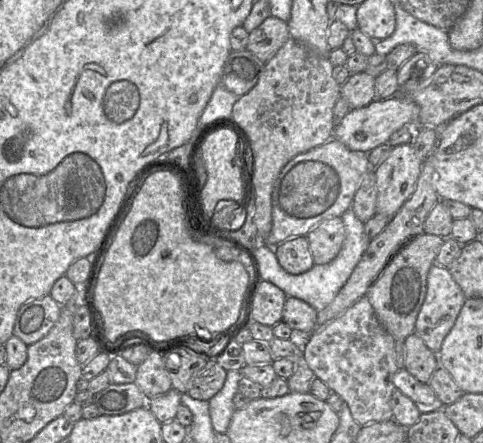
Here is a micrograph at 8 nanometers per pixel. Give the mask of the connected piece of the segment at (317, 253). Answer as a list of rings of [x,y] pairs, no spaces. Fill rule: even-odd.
[[[341,217],[324,219],[307,234],[315,265],[331,262],[340,252],[345,240],[345,226]]]

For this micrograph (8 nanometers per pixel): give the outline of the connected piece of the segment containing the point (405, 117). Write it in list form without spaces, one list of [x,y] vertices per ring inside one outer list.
[[[395,95],[387,99],[374,99],[368,105],[351,109],[335,127],[333,138],[336,138],[352,151],[369,153],[379,145],[388,142],[390,136],[404,126],[416,124],[419,106],[407,95]]]

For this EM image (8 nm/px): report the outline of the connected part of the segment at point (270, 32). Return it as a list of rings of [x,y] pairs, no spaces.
[[[270,16],[249,33],[246,50],[267,63],[290,38],[288,23]]]

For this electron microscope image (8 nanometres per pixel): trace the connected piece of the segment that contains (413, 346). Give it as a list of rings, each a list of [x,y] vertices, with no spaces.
[[[415,332],[406,337],[403,342],[404,369],[418,381],[428,384],[432,374],[440,366],[438,354],[432,352]]]

